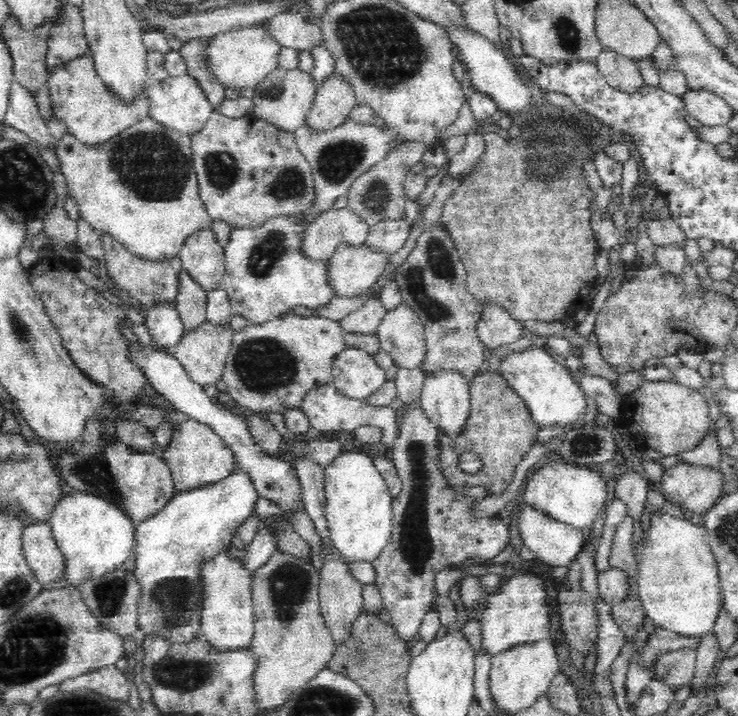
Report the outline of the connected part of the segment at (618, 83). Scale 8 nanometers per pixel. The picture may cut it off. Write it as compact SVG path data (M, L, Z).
M604 49L595 56L594 61L598 72L615 89L631 93L645 85L640 65L636 59L622 56L614 50Z

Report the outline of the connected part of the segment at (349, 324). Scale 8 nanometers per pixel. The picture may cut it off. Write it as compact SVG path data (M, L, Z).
M374 295L356 306L339 320L341 328L348 332L375 333L381 316L386 312L386 306L379 295Z

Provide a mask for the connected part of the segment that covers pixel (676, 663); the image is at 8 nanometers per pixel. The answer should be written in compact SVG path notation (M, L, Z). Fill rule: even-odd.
M686 645L668 653L661 658L653 674L655 678L664 677L678 690L695 674L697 648Z

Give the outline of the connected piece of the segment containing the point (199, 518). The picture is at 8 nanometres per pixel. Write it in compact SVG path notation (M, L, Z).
M234 462L227 475L215 481L210 481L208 484L188 489L182 493L175 493L154 516L136 524L135 573L142 583L137 625L144 632L158 631L160 634L164 633L172 641L190 640L192 636L199 634L199 624L197 623L199 586L197 586L197 580L195 580L197 577L195 576L197 562L202 557L232 547L233 534L248 516L255 513L254 505L260 497L258 487L252 479L252 473L244 465Z

